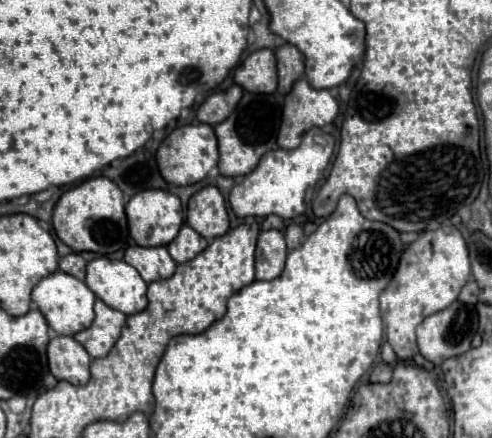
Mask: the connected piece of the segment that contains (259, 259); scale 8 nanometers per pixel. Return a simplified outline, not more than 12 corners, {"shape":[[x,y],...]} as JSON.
{"shape":[[276,229],[258,235],[255,279],[276,279],[288,249]]}

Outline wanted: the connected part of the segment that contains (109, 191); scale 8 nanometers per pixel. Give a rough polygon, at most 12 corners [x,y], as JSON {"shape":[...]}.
{"shape":[[108,177],[66,191],[52,215],[74,251],[122,259],[124,195]]}

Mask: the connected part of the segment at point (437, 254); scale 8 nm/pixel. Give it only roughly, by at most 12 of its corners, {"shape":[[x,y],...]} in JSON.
{"shape":[[454,225],[408,245],[380,293],[386,337],[418,353],[422,319],[450,307],[468,277]]}

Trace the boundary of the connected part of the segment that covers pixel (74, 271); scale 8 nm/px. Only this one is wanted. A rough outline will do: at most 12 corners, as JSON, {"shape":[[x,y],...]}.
{"shape":[[78,253],[60,259],[64,273],[86,277],[86,261]]}

